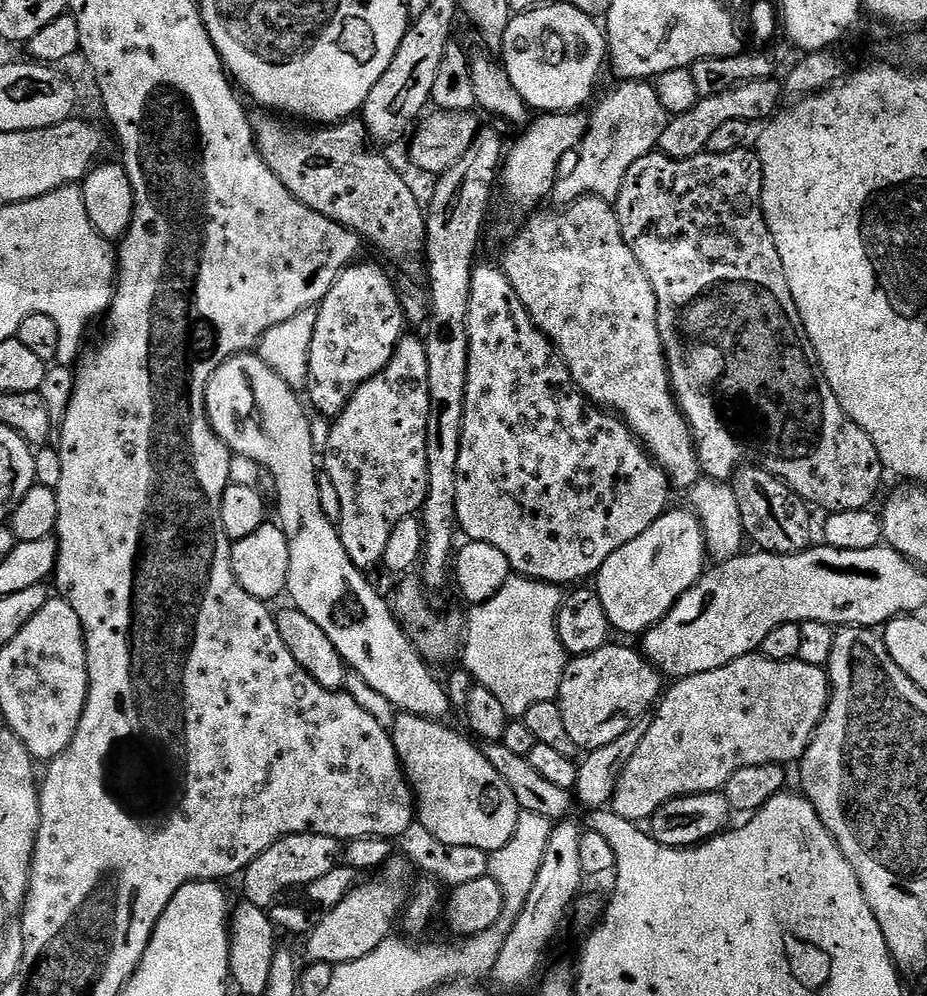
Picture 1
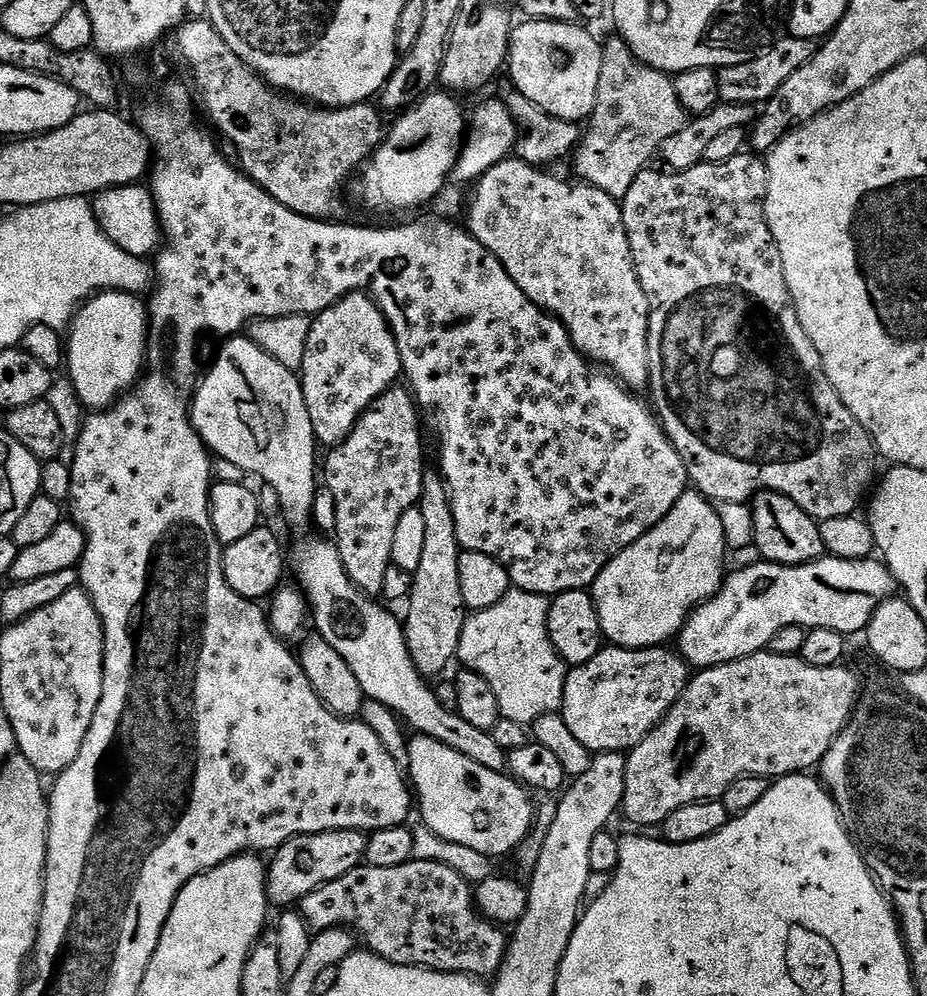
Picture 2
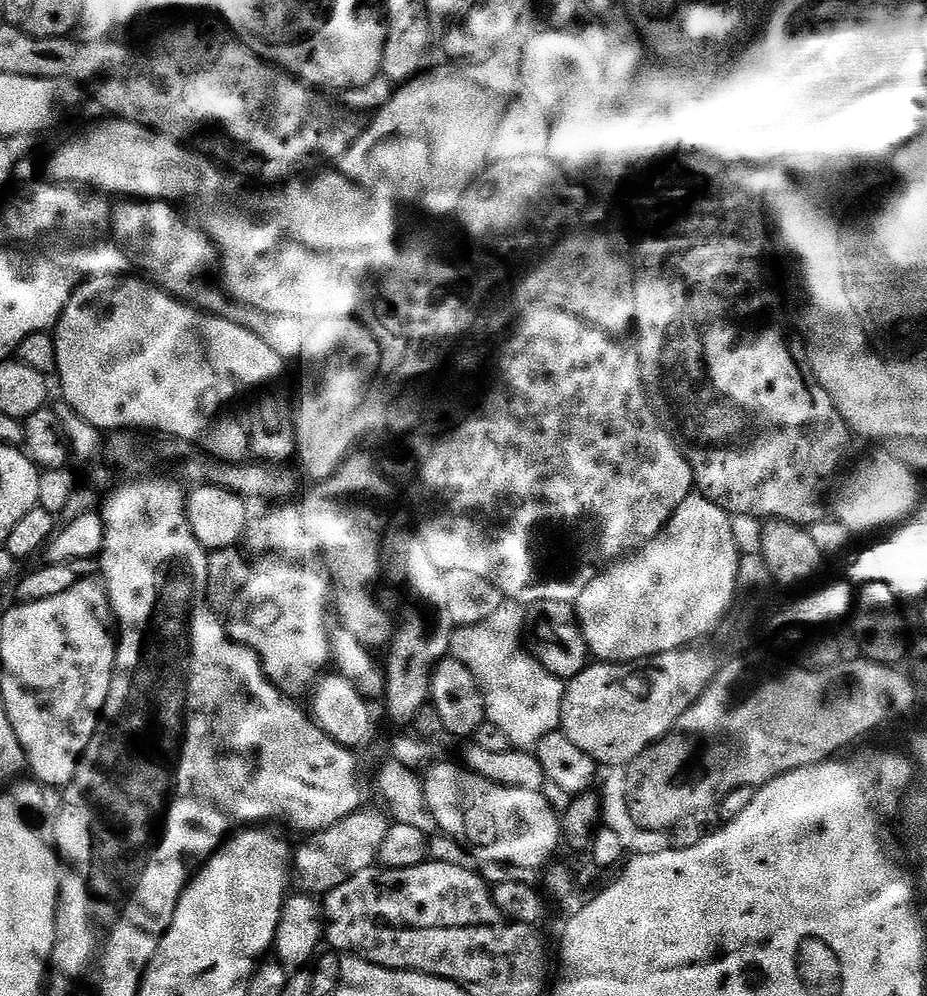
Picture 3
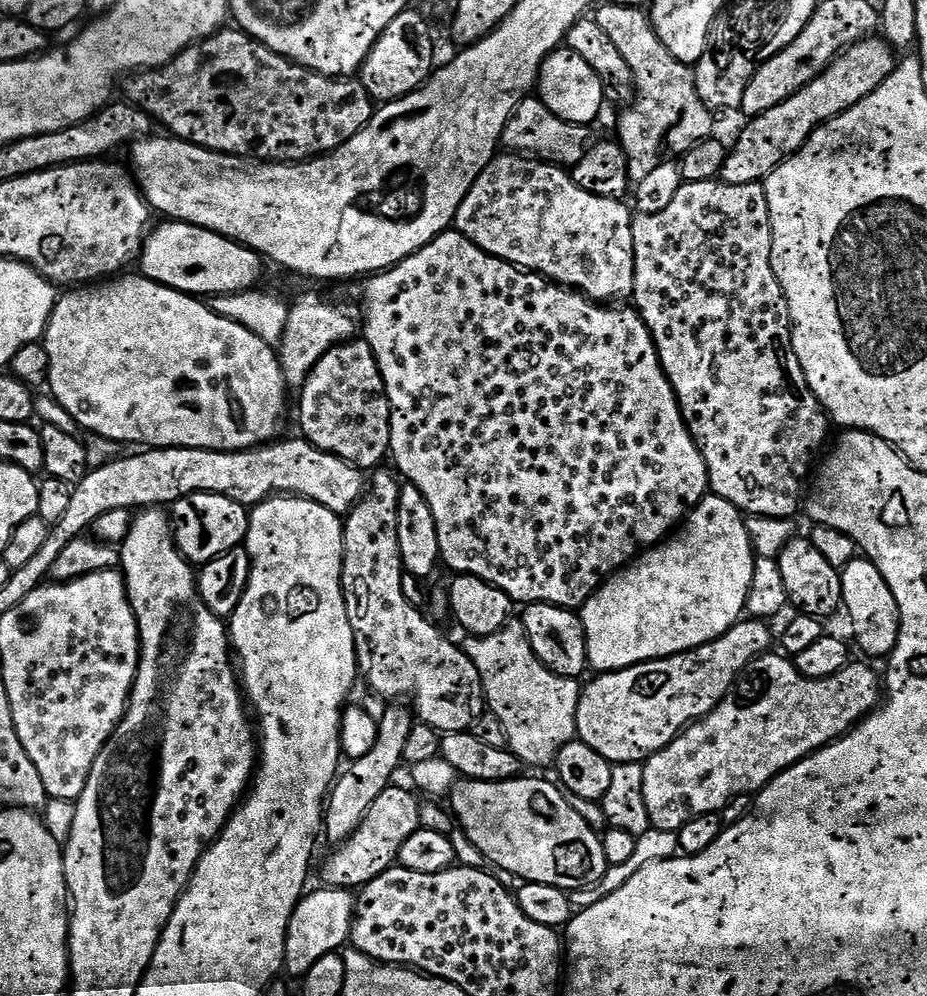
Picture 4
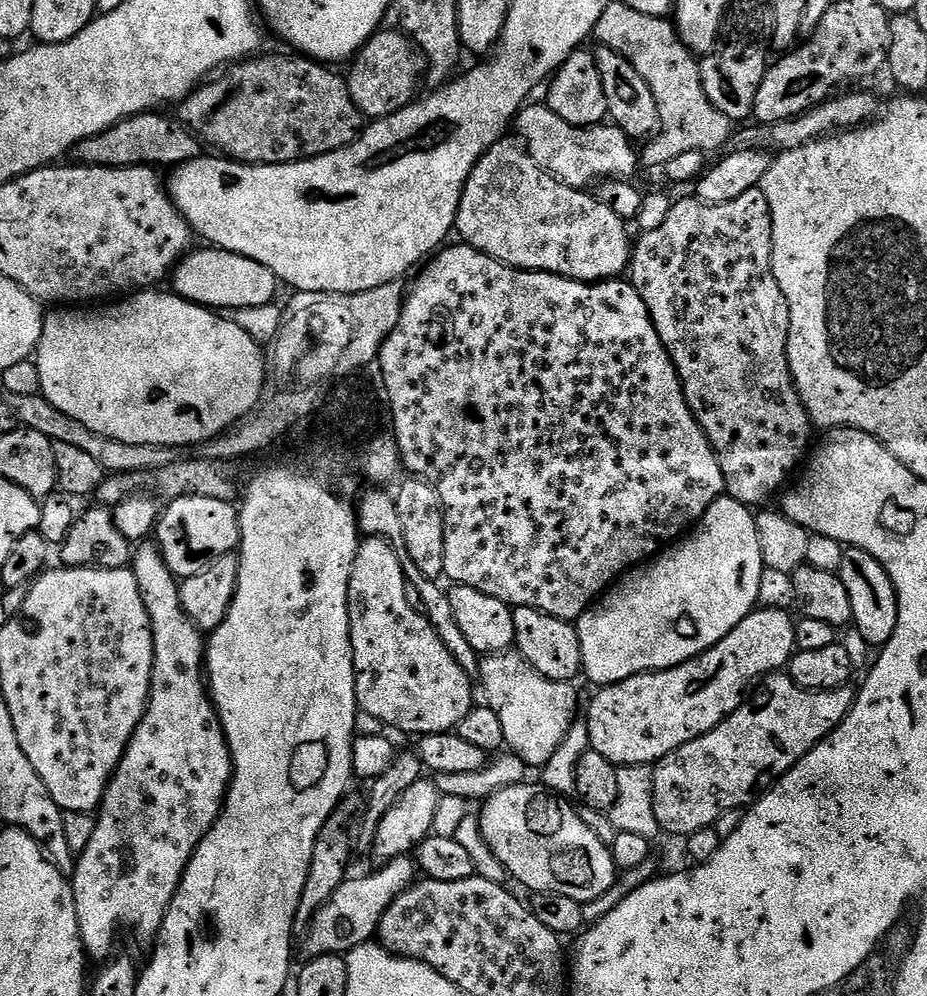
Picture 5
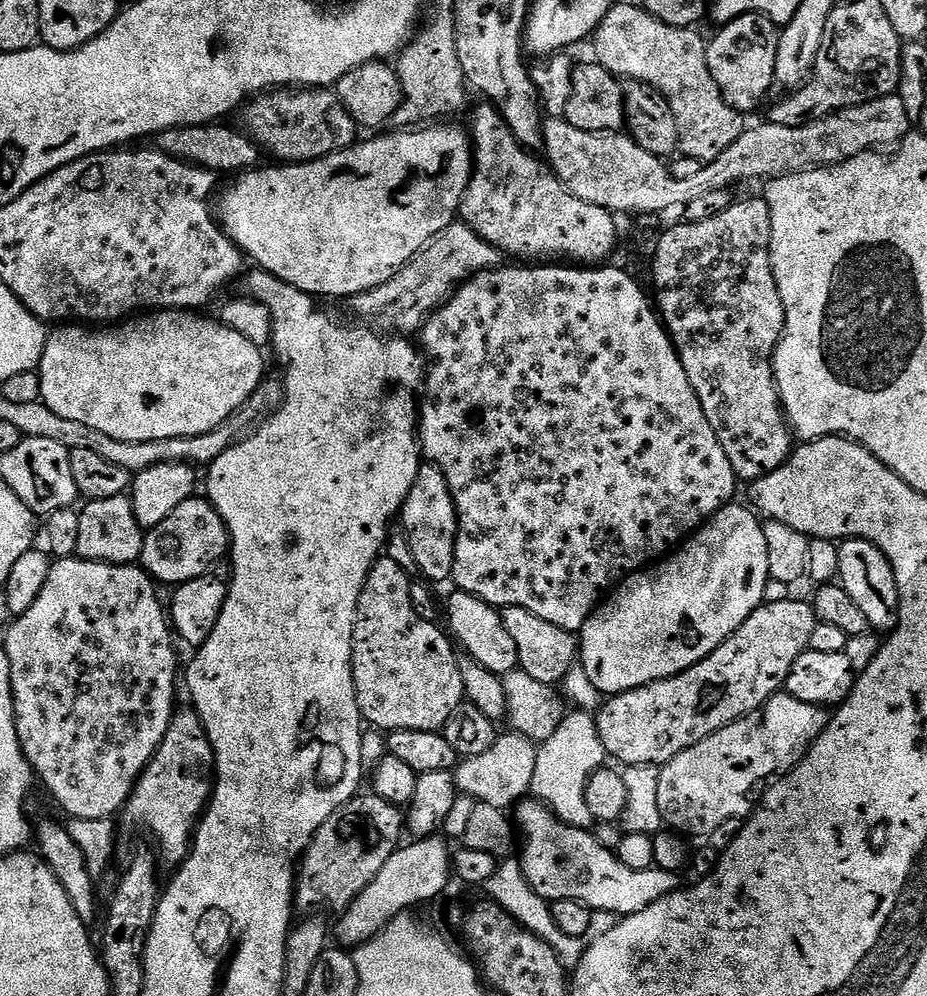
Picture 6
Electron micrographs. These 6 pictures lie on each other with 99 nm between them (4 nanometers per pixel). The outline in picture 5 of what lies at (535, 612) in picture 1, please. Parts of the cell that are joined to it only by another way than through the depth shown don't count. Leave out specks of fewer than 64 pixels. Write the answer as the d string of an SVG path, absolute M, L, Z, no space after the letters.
M515 650L496 652L492 656L483 657L480 662L479 683L484 687L484 696L488 699L485 700L487 707L492 708L502 722L504 743L510 752L529 769L543 769L544 764L554 758L554 750L562 746L562 740L566 738L572 724L577 723L576 692L572 689L573 685L554 682L538 674L538 670L534 670L534 666L530 666L530 662L526 662L526 658L522 658Z

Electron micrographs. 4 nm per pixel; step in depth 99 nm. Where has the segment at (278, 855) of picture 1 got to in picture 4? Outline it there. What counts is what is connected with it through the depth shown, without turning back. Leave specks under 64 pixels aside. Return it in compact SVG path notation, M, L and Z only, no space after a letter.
M389 786L382 790L382 794L378 794L378 802L374 802L366 818L362 818L362 826L358 826L351 838L333 851L336 853L329 858L328 865L324 868L323 883L327 887L359 890L399 861L406 838L410 838L410 834L414 834L421 827L422 804L420 800L416 801L417 793L411 787L396 787Z

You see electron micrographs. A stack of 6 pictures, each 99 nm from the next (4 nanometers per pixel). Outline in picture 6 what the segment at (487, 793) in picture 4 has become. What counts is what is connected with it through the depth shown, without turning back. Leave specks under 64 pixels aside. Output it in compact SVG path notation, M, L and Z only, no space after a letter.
M524 798L515 805L515 812L515 827L519 835L520 832L524 835L524 849L518 853L518 859L526 882L530 882L532 889L544 900L551 902L570 898L574 902L582 902L587 908L597 912L608 911L623 918L630 914L638 914L638 910L646 910L646 906L658 902L658 898L666 898L671 892L680 891L682 887L682 881L680 881L682 876L679 871L671 872L655 866L650 870L630 870L630 866L622 866L622 862L609 845L607 848L602 841L595 840L589 829L575 828L562 822L541 800Z

